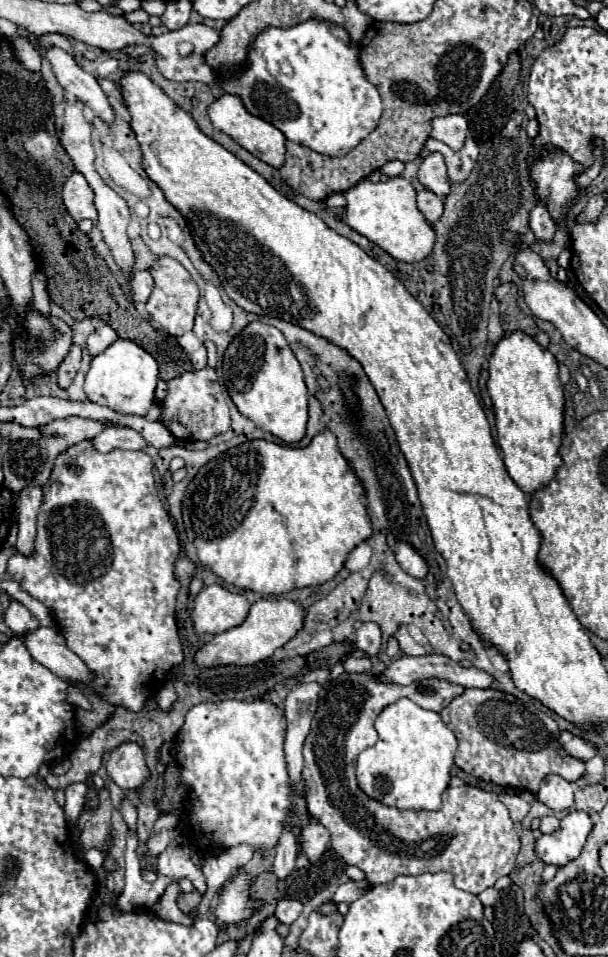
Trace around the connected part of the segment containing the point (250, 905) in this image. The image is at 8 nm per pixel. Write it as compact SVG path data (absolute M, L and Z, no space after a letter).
M238 874L220 894L218 908L214 910L218 918L218 926L224 928L232 922L242 922L244 918L250 918L252 912L262 906L260 902L252 900L250 894L250 880L246 874Z

